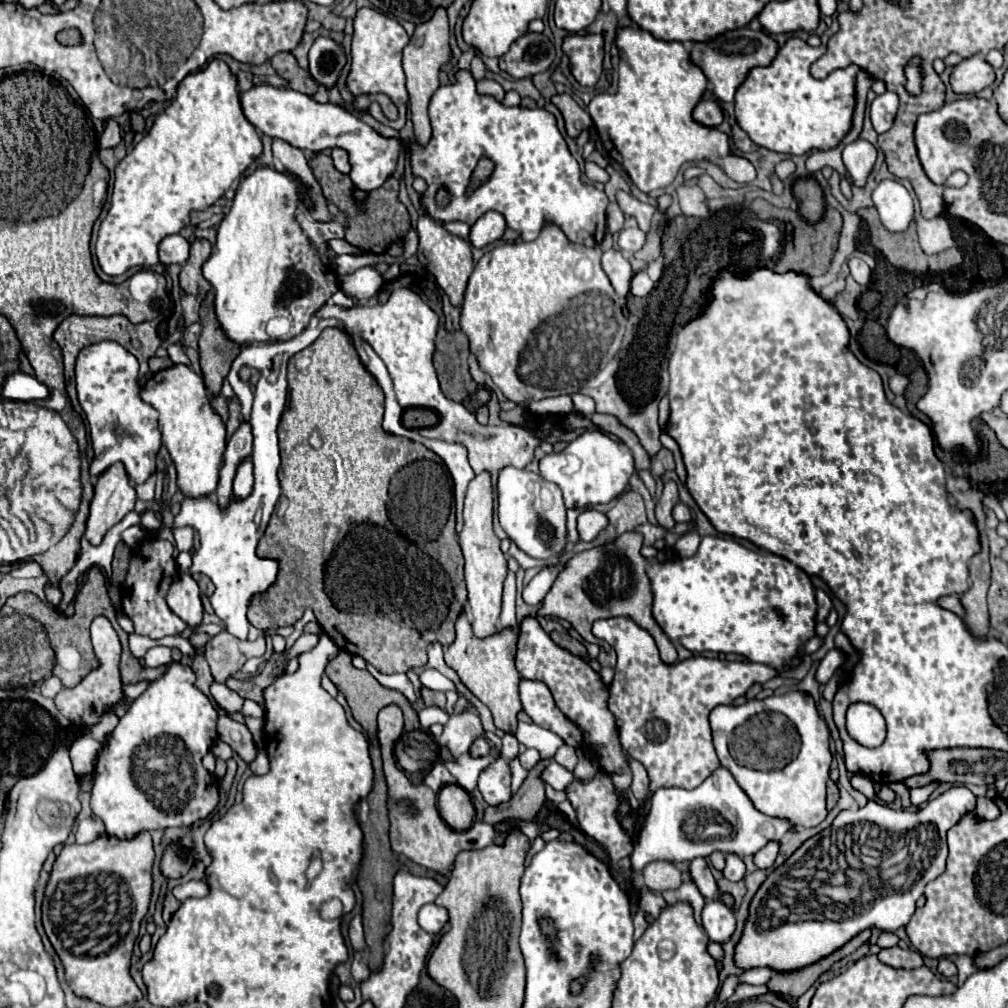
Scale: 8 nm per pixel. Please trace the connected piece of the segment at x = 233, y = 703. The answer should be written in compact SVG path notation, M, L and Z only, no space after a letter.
M213 682L213 684L211 684L211 696L213 696L213 700L215 700L225 712L229 712L229 714L241 712L243 702L245 702L237 692L229 690L225 684L219 684L219 682Z

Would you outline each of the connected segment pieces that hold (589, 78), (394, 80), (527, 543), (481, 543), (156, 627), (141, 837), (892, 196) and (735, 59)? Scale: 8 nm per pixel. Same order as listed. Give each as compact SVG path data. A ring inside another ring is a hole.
M569 34L563 40L563 52L569 56L571 74L581 86L595 86L603 72L605 34Z
M359 8L353 18L353 40L351 40L351 72L347 76L347 90L357 98L359 94L377 94L383 92L391 98L391 102L399 108L399 118L395 122L387 120L381 114L379 106L371 106L369 114L395 130L401 130L405 126L405 114L407 114L407 90L405 90L405 74L401 68L401 50L409 42L407 32L403 26L387 18L385 14L373 10L373 8Z
M505 468L499 474L497 482L497 510L499 510L499 522L507 536L531 558L549 560L557 558L569 544L567 540L567 526L565 526L565 504L561 490L543 480L543 476L533 474L529 470L517 470L517 468ZM541 526L549 526L549 540L541 538Z
M477 474L467 488L465 494L465 510L463 510L463 530L459 534L459 544L465 556L465 580L469 592L469 608L471 608L471 626L475 636L487 638L497 632L497 620L501 614L501 594L503 582L507 576L507 560L501 550L501 540L493 530L493 486L491 474Z
M149 538L135 548L123 586L123 610L135 624L137 634L163 638L167 634L181 634L187 628L187 624L179 616L175 616L165 602L165 594L173 582L173 576L177 576L177 564L173 562L171 542L161 538Z
M147 830L129 840L109 834L91 844L63 846L43 898L43 926L59 954L71 990L105 1006L123 1006L141 998L129 976L133 944L151 896L153 844Z
M883 180L873 192L875 208L879 210L881 222L891 232L905 232L913 220L913 200L905 186L897 180Z
M739 28L739 30L721 34L711 42L693 42L689 50L691 50L691 60L697 66L701 66L707 80L713 84L715 98L721 102L729 102L729 100L733 100L737 88L743 84L743 80L747 78L751 68L769 66L775 60L777 52L779 52L779 44L763 30L755 32L751 28Z

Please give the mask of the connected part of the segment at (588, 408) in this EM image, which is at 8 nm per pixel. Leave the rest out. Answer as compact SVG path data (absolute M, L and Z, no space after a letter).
M573 394L571 398L573 398L575 410L581 412L583 416L591 416L591 414L595 412L595 402L593 402L593 398L589 398L589 396L585 396L585 394Z

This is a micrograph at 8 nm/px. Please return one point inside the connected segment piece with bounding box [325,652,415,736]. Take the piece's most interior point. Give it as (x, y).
(365, 696)

